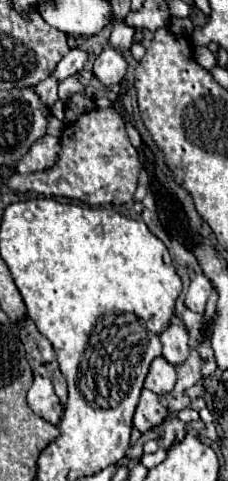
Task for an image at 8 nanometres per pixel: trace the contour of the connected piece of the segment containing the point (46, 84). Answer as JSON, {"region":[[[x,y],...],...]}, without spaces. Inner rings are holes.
{"region":[[[47,77],[45,81],[41,81],[41,83],[37,83],[37,85],[33,87],[33,91],[39,95],[41,103],[45,105],[45,109],[53,107],[53,103],[57,101],[57,85],[59,85],[59,83],[57,83],[53,77]]]}

